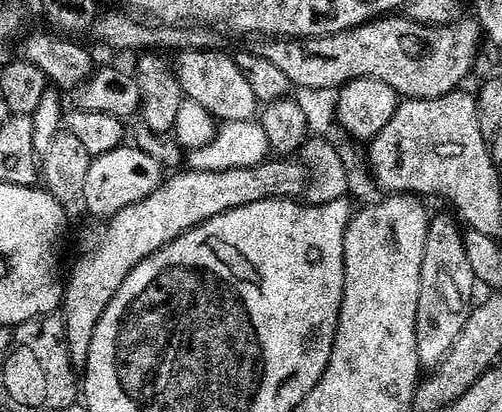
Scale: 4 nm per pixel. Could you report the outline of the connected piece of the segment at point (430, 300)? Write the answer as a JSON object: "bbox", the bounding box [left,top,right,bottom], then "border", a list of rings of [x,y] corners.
{"bbox":[417,216,478,371],"border":[[[453,216],[434,217],[429,223],[427,252],[423,256],[423,280],[417,313],[419,360],[426,371],[436,370],[455,348],[463,328],[467,328],[469,317],[473,315],[473,289],[478,289],[478,286],[477,274],[467,256],[465,236],[458,219]]]}

